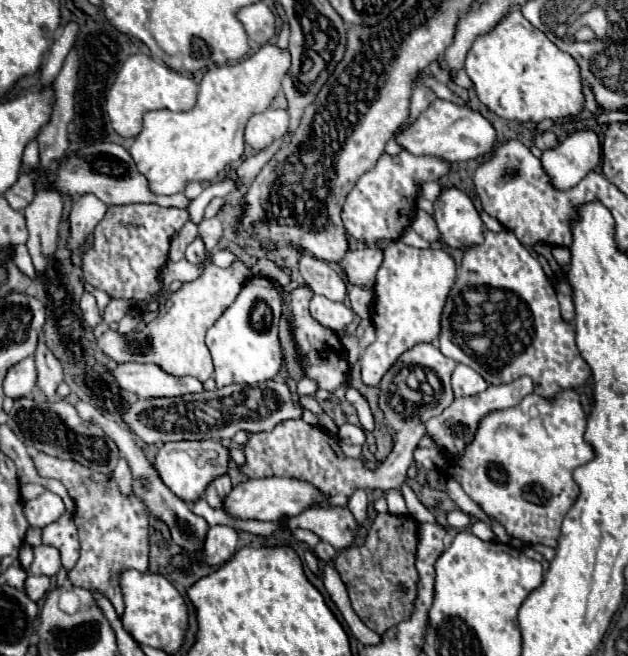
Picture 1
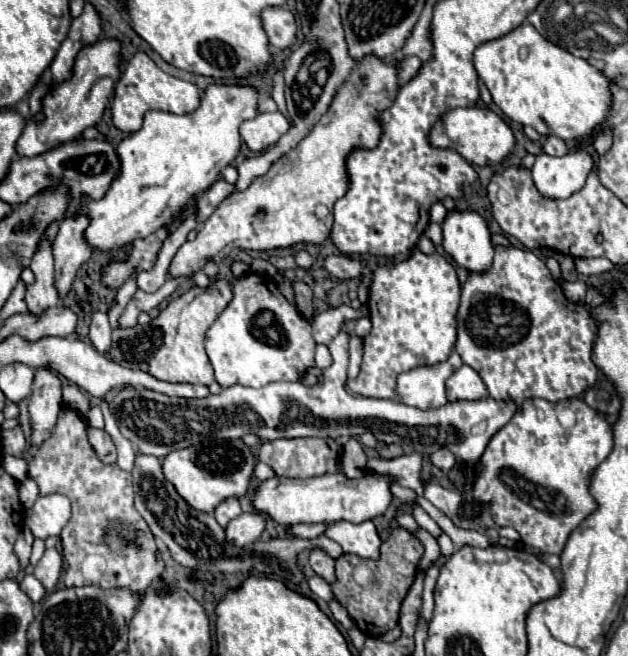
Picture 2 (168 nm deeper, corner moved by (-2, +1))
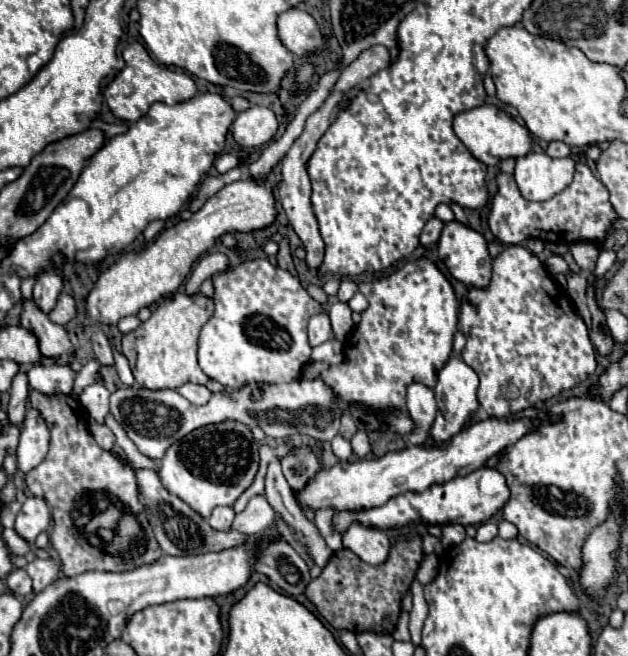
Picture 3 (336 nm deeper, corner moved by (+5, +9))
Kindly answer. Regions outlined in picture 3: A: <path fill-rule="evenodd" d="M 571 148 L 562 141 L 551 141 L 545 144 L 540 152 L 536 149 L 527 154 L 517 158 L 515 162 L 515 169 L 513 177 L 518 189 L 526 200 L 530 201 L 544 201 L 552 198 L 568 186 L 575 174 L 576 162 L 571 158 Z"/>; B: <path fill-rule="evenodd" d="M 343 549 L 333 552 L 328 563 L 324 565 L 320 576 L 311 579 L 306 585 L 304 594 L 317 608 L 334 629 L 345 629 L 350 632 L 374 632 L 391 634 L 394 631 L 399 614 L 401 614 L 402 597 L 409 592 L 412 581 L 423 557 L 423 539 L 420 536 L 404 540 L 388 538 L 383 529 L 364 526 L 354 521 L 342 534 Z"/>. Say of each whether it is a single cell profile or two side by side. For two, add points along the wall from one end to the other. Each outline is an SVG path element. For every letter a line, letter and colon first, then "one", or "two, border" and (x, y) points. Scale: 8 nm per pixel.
A: two, border (543, 149), (552, 157), (569, 156)
B: two, border (392, 541), (389, 545), (386, 559), (377, 564), (368, 563), (346, 547), (343, 548)

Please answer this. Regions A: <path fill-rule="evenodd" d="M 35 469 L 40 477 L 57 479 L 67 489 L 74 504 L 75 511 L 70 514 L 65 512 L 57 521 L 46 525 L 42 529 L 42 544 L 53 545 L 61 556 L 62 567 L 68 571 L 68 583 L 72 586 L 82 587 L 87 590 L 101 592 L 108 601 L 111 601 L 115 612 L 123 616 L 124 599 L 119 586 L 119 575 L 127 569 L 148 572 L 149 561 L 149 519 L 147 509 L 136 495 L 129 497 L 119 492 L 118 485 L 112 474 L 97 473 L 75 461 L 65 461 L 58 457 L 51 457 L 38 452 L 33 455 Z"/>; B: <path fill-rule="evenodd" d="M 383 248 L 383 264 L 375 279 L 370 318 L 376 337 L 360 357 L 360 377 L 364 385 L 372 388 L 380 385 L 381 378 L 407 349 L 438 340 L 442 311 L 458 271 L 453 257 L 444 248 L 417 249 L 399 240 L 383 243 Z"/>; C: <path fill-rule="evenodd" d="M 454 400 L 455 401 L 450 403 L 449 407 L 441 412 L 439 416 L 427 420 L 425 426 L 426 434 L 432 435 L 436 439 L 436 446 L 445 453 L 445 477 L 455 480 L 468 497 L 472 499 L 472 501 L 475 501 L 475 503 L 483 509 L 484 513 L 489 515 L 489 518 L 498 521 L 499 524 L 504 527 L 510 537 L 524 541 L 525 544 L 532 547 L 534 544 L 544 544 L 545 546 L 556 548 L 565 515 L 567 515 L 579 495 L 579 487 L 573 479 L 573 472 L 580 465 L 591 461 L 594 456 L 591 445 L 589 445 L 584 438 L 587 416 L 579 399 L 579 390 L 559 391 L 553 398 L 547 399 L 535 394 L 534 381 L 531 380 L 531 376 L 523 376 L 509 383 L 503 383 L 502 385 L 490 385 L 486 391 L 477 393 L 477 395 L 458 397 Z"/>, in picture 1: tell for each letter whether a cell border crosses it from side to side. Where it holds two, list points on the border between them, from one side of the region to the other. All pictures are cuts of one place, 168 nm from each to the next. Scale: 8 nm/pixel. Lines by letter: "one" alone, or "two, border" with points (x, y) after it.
A: two, border (72, 514), (71, 516), (77, 529), (79, 556), (68, 572)
B: one
C: two, border (533, 392), (513, 406), (487, 412), (478, 421), (463, 450), (458, 454), (445, 455)

